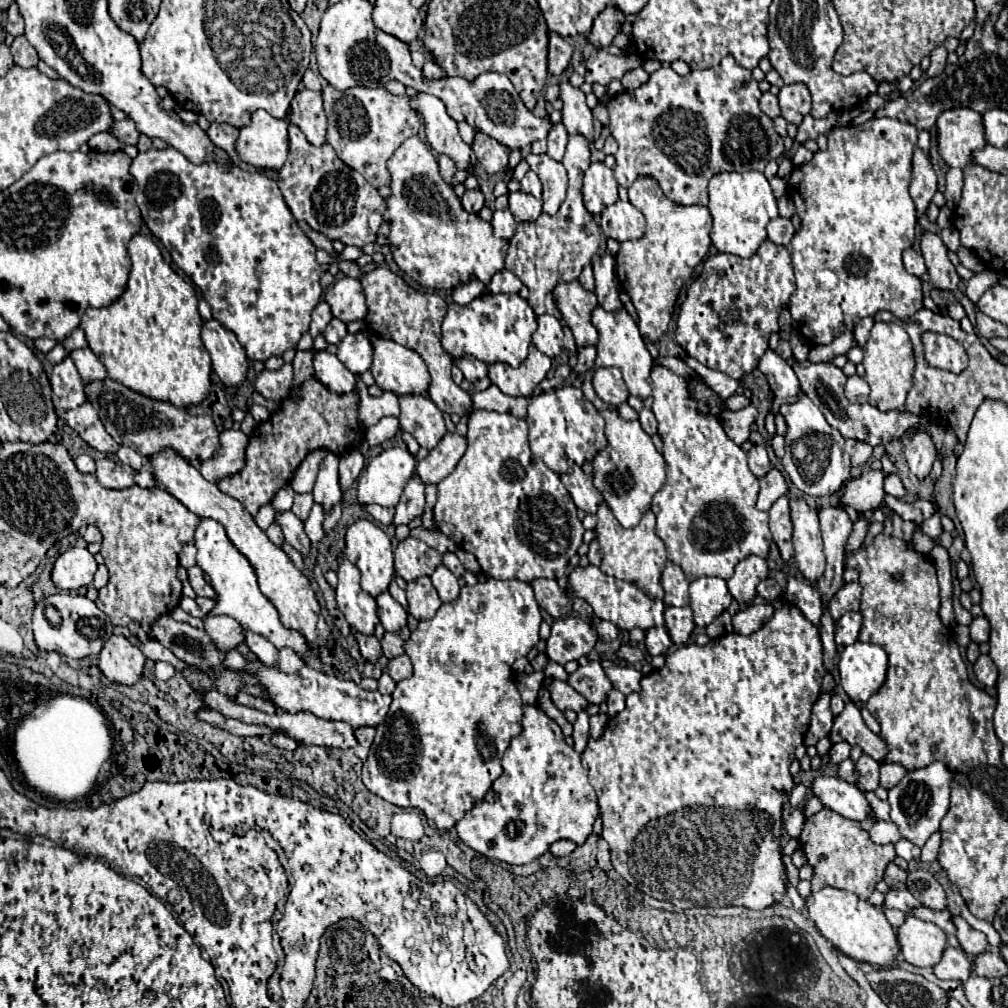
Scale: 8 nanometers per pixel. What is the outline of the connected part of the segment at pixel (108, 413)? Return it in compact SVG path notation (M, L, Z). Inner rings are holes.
M106 378L104 382L102 380L90 382L86 386L86 398L98 410L100 420L104 422L108 434L118 444L132 448L144 458L150 458L170 448L188 462L190 460L206 462L220 450L220 432L210 414L194 416L186 408L176 408L170 402L146 398L110 378Z

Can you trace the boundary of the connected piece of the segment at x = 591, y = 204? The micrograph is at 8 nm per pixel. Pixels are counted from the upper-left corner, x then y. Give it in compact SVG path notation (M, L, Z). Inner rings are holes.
M594 162L584 172L582 186L584 204L590 214L600 214L618 200L618 184L612 170L604 162Z

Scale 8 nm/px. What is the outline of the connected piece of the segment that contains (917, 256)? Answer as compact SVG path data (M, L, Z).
M908 248L908 250L904 252L904 268L906 268L910 274L914 274L914 276L920 278L920 276L926 272L922 254L916 252L916 250L912 250L912 248Z

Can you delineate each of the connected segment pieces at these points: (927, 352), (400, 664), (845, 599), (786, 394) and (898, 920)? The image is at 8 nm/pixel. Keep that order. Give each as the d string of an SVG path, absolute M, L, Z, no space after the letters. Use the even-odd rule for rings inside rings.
M924 334L922 342L924 342L924 360L932 368L942 368L960 374L968 366L968 356L956 340L942 334Z
M402 654L402 656L392 658L392 660L388 662L386 674L388 674L388 676L392 676L392 680L394 680L394 682L400 682L400 680L408 678L408 676L412 674L412 664L410 664L408 656L406 656L406 654Z
M856 582L842 586L828 602L828 610L834 620L838 620L842 614L850 610L858 610L858 606L860 606L860 584Z
M766 350L764 356L758 362L758 370L762 374L766 374L768 384L772 388L772 392L776 394L774 402L772 402L772 412L774 415L778 413L778 406L788 402L788 400L796 400L796 392L800 392L800 384L798 378L792 370L792 366L774 350Z
M882 908L882 912L884 912L884 916L888 918L888 922L892 924L892 928L898 928L898 926L904 922L904 918L906 918L904 912L894 910L894 908Z

